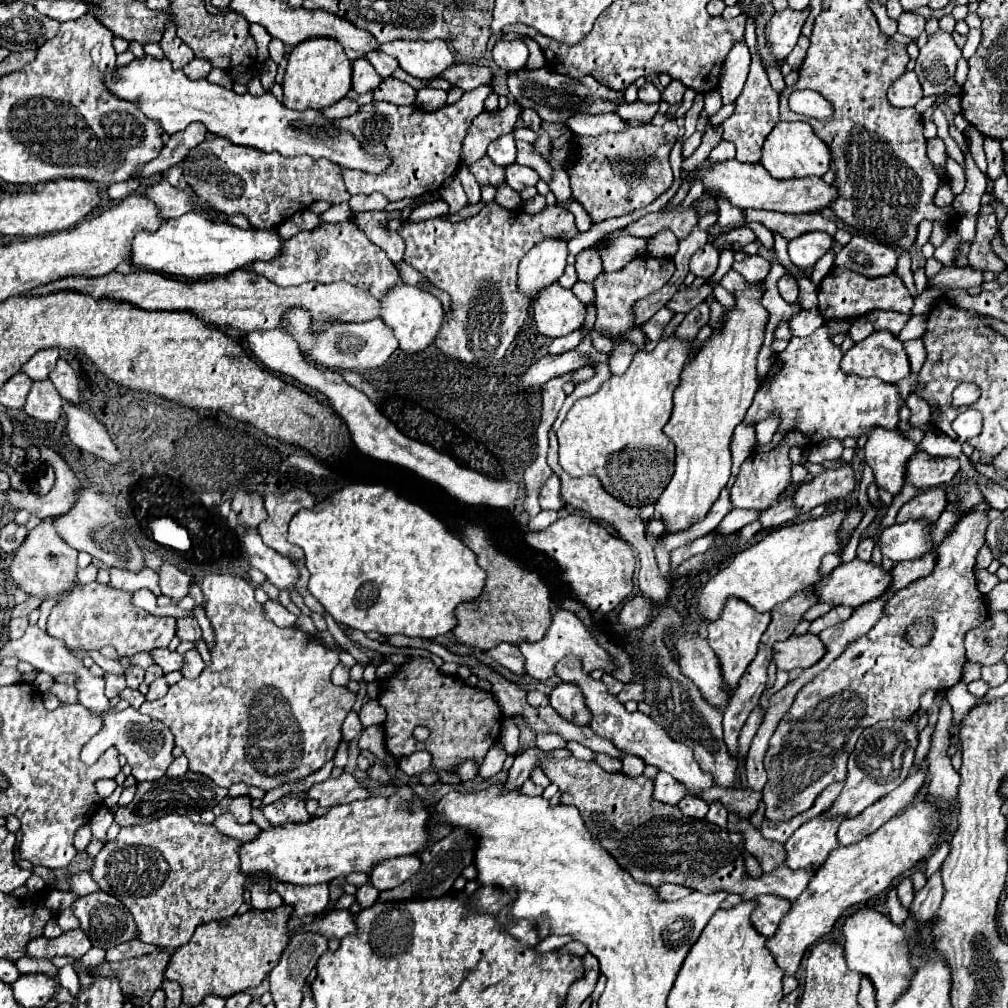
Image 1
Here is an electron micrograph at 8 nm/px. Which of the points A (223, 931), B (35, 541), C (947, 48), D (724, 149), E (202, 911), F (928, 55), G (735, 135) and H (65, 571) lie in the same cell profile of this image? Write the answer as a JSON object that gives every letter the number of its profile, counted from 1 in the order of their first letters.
{"A":1,"B":2,"C":3,"D":4,"E":5,"F":3,"G":6,"H":2}

